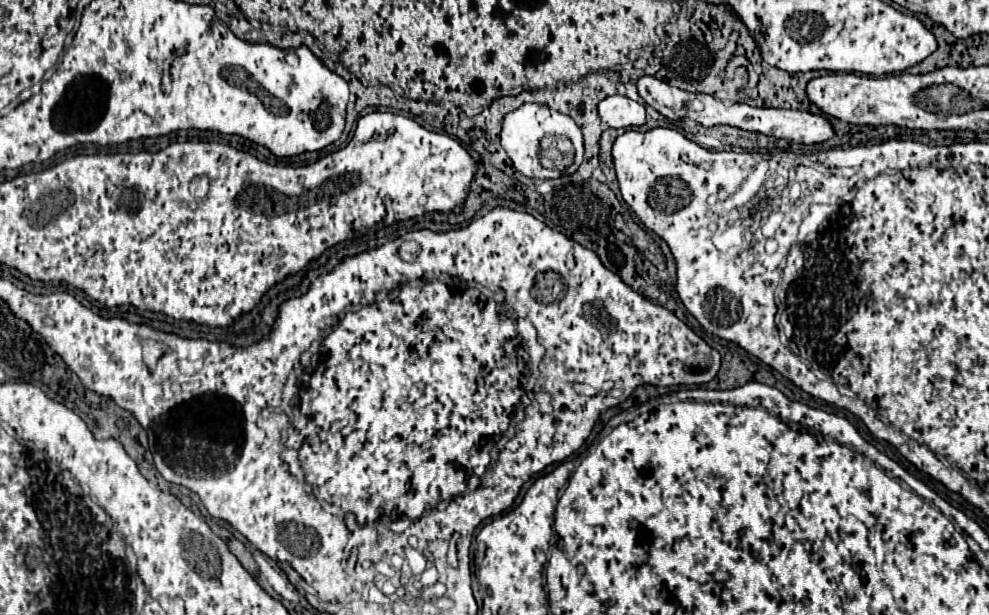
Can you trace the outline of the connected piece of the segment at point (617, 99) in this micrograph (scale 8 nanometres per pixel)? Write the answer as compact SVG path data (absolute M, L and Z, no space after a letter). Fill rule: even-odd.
M618 94L606 96L598 104L598 114L602 122L610 128L630 128L630 126L642 126L646 122L644 106Z

